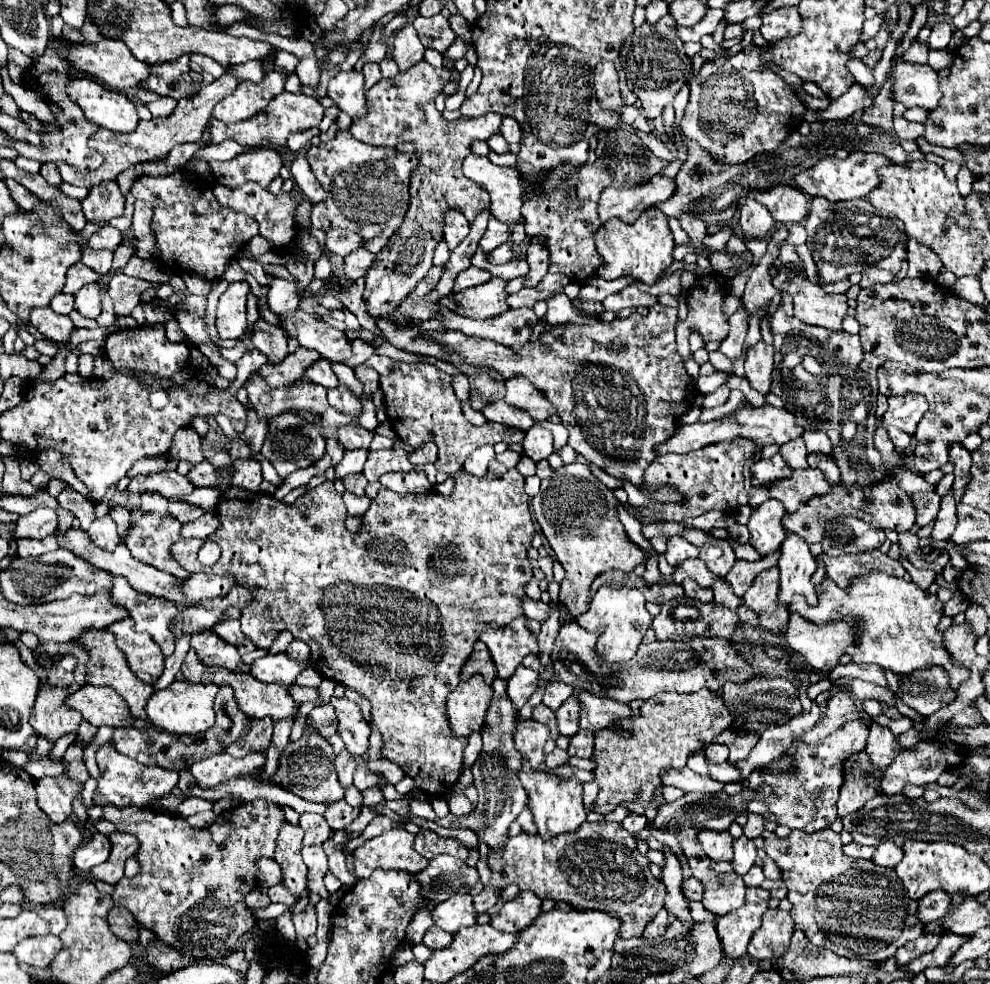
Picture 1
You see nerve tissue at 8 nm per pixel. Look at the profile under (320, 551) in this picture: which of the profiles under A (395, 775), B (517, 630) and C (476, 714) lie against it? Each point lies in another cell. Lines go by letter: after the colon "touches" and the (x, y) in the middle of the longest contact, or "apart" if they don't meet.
A: touches (396, 764)
B: touches (499, 626)
C: touches (446, 716)

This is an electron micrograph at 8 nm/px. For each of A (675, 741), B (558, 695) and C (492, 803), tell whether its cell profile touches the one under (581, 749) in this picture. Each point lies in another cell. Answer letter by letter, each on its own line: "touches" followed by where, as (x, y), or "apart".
A: touches (594, 745)
B: apart
C: apart

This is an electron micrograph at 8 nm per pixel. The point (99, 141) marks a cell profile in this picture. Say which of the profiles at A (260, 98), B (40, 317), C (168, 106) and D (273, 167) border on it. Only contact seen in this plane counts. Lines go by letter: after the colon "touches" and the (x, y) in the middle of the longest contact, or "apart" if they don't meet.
A: touches (238, 84)
B: apart
C: touches (168, 114)
D: apart

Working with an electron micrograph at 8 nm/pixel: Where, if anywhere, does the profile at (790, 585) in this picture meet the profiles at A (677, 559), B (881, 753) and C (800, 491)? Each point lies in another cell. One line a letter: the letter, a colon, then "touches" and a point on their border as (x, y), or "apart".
A: apart
B: apart
C: apart

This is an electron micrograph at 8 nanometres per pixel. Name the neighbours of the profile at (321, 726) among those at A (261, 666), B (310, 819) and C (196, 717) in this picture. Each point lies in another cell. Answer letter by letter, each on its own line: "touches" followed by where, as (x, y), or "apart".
A: apart
B: apart
C: apart

